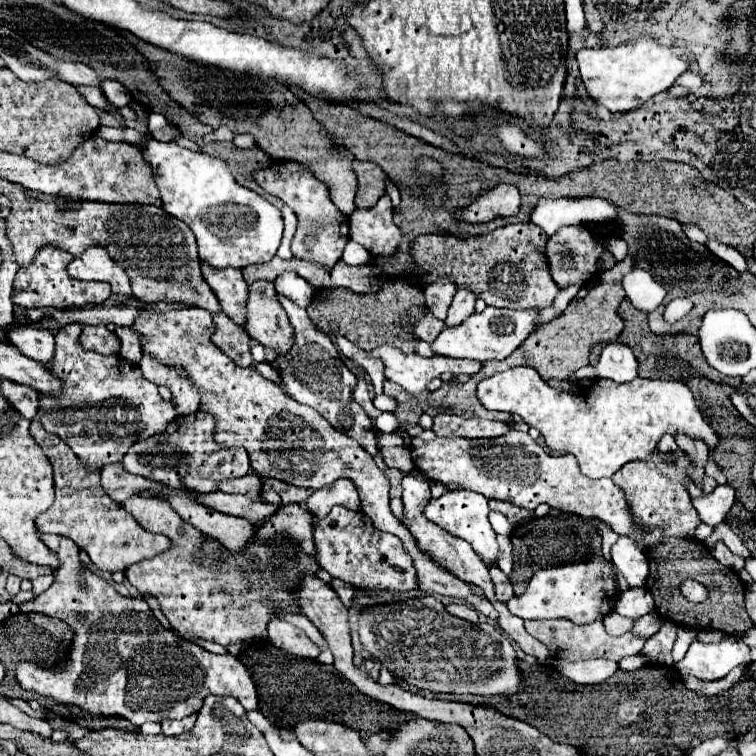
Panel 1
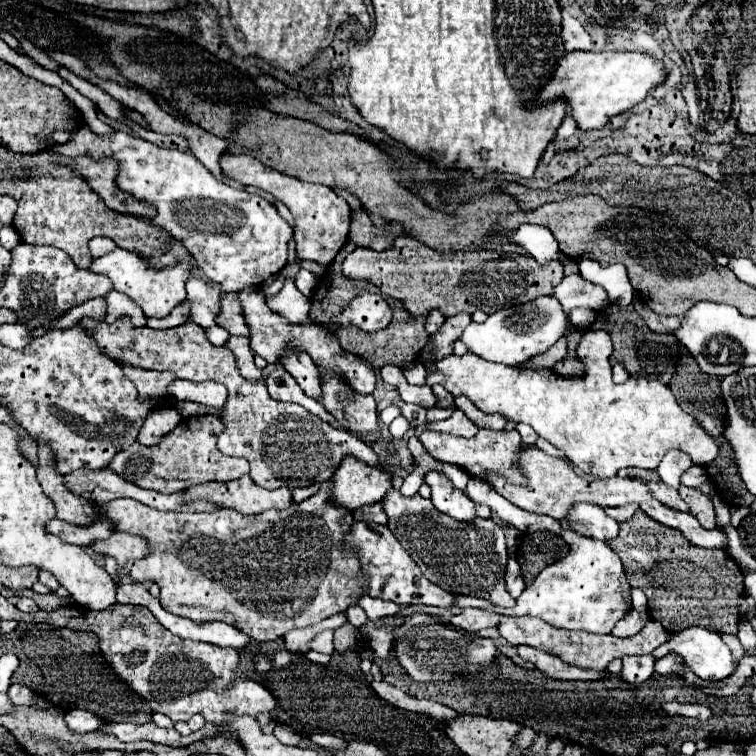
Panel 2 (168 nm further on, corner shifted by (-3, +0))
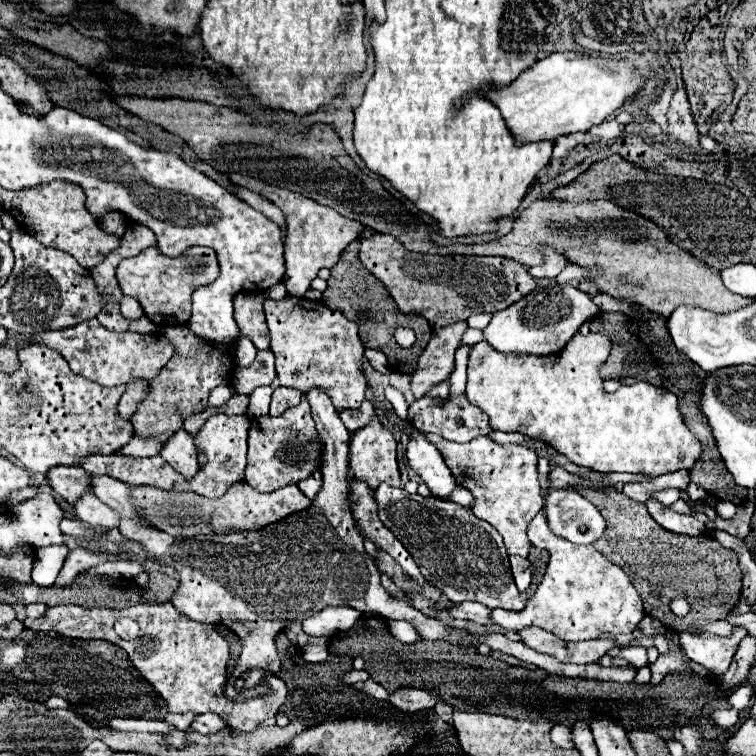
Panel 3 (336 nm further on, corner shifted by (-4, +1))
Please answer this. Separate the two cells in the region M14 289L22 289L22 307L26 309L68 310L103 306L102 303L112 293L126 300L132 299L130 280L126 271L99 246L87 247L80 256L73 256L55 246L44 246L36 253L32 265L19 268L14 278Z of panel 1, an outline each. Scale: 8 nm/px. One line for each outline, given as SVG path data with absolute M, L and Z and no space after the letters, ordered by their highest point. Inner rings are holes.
M44 246L36 253L32 265L19 268L14 278L14 289L22 289L22 307L55 308L68 310L71 308L85 308L91 306L103 306L102 303L112 295L110 284L104 281L82 281L68 275L67 264L73 255L66 250L55 246Z
M89 246L80 256L73 256L67 264L67 272L70 277L82 281L104 281L111 285L113 294L132 299L126 271L102 247Z

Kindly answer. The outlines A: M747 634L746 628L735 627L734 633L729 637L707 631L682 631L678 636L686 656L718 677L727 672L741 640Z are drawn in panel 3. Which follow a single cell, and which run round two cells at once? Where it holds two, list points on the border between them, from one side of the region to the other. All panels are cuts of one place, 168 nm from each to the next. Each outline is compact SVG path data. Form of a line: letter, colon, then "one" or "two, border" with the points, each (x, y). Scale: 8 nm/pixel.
A: one

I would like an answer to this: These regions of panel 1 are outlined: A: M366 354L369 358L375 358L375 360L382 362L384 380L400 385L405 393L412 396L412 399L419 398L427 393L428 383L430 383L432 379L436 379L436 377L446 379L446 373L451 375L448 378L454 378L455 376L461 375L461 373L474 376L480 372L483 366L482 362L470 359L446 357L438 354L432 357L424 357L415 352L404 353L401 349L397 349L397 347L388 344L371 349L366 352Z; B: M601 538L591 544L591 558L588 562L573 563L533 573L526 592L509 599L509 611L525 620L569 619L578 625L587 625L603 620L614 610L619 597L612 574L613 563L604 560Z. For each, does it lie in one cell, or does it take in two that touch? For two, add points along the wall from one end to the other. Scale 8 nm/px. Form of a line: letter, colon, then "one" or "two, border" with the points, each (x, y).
A: one
B: one

